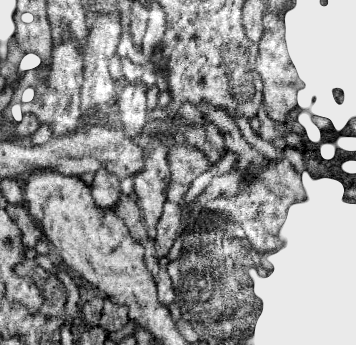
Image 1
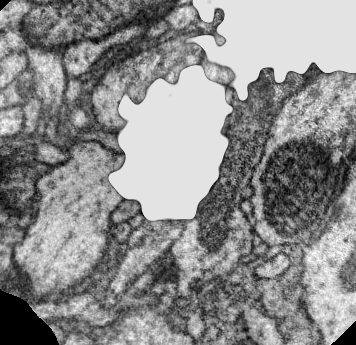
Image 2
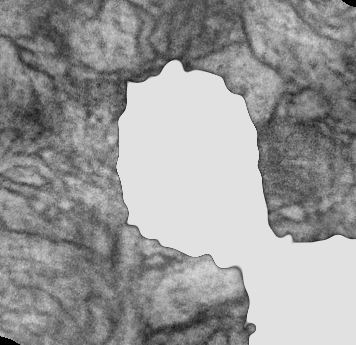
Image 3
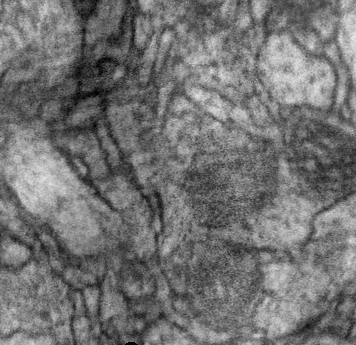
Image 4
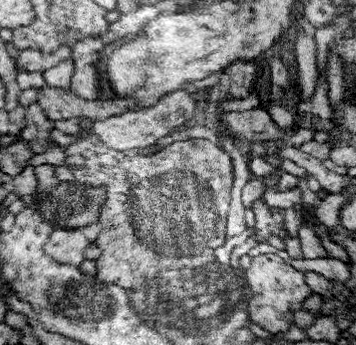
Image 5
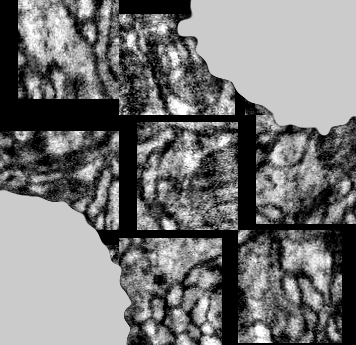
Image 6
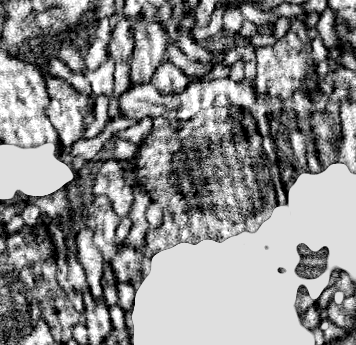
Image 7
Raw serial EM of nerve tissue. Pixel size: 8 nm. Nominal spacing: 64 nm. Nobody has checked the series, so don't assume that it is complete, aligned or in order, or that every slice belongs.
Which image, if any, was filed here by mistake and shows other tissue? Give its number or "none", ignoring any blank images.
2

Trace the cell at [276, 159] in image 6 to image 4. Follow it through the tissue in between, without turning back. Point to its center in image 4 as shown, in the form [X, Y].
[279, 275]

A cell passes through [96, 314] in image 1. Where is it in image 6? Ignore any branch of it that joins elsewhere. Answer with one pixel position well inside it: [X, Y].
[311, 297]

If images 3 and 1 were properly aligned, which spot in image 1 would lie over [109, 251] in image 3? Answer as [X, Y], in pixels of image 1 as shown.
[84, 123]

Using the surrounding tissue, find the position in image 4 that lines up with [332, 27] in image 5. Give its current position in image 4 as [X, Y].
[27, 30]

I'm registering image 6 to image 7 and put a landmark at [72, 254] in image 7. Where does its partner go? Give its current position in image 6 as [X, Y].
[300, 257]

